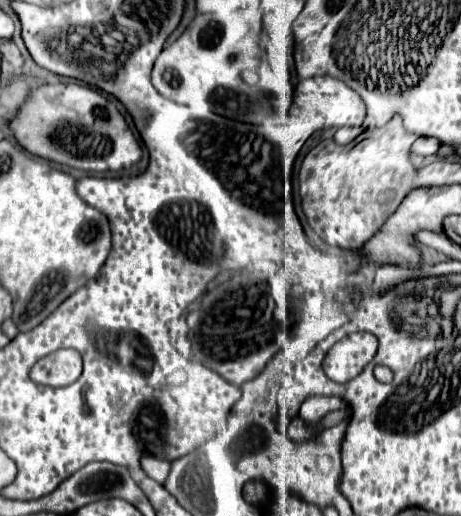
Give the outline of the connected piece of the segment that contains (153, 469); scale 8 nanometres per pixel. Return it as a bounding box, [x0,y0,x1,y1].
[141,454,171,484]

